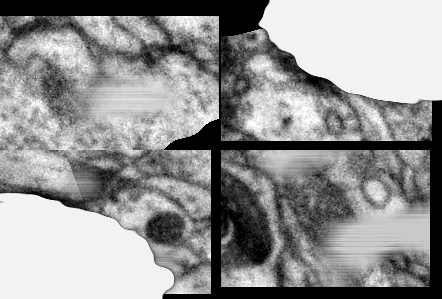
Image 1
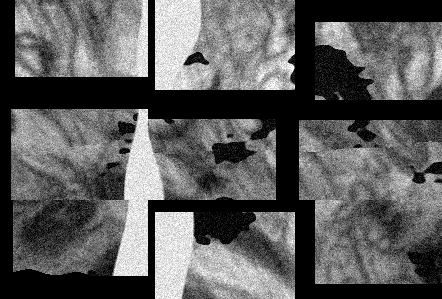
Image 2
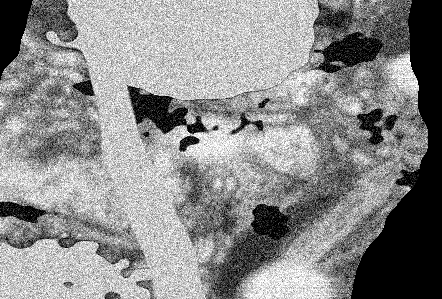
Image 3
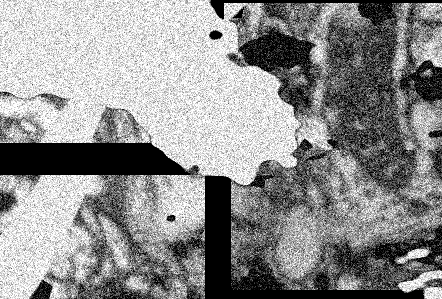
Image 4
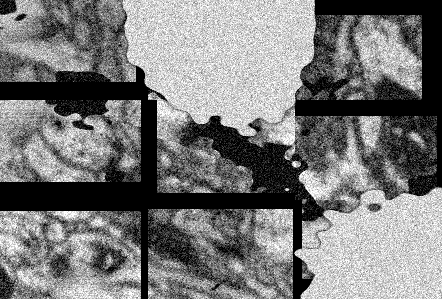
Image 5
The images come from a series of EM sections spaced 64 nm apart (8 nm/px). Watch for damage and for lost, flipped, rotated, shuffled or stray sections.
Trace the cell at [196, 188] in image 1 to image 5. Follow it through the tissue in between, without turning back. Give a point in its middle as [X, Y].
[60, 176]

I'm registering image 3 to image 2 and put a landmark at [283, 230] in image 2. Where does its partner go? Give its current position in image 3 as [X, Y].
[295, 183]

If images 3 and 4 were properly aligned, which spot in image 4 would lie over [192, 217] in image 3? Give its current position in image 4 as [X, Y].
[159, 244]

